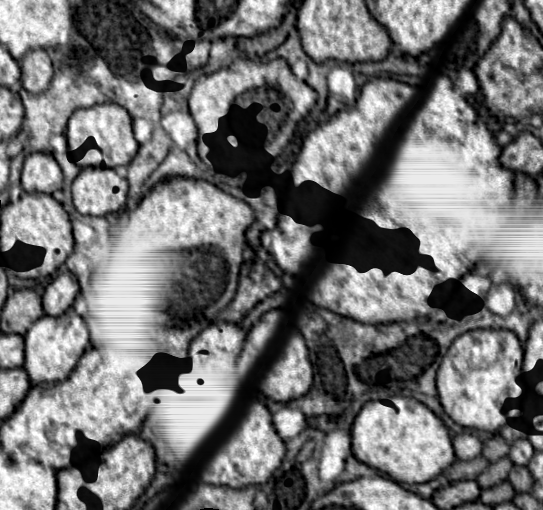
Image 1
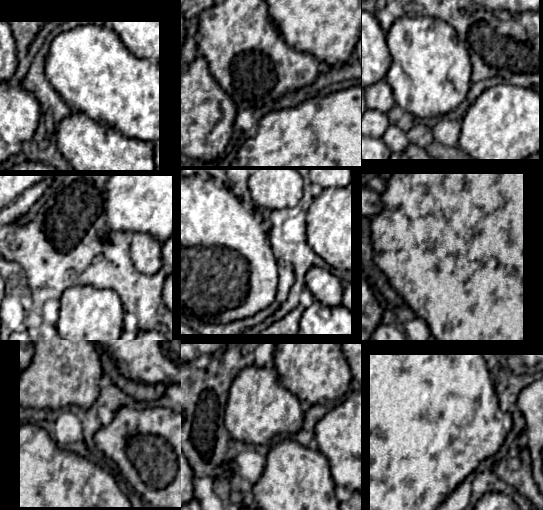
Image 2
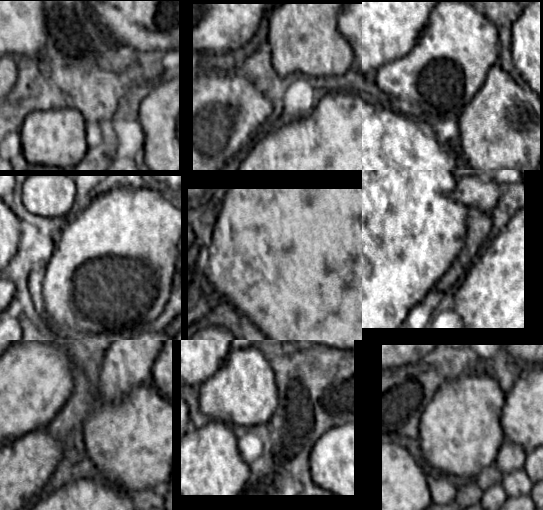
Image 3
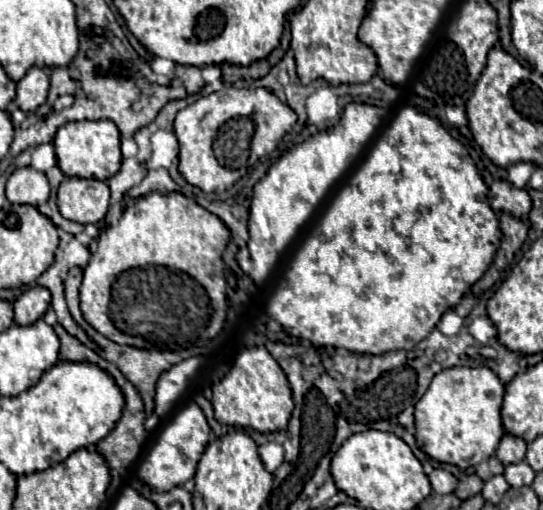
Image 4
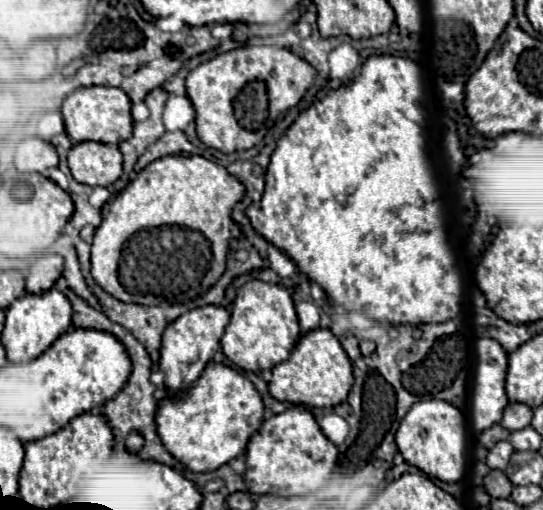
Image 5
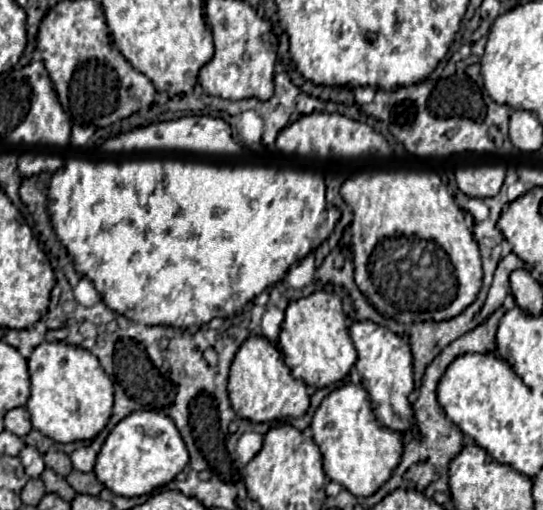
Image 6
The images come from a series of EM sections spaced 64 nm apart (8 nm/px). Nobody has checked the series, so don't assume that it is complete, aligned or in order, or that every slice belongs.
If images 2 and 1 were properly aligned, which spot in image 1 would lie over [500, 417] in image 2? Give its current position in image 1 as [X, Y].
[274, 236]

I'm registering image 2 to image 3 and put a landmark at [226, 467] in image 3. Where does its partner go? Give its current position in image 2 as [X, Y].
[277, 487]

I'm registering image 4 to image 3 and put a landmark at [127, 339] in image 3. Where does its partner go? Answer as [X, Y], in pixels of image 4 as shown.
[181, 354]

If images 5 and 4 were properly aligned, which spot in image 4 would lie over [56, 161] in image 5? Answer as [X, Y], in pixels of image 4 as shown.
[47, 197]

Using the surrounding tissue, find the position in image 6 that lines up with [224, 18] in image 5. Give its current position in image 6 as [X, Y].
[361, 76]

